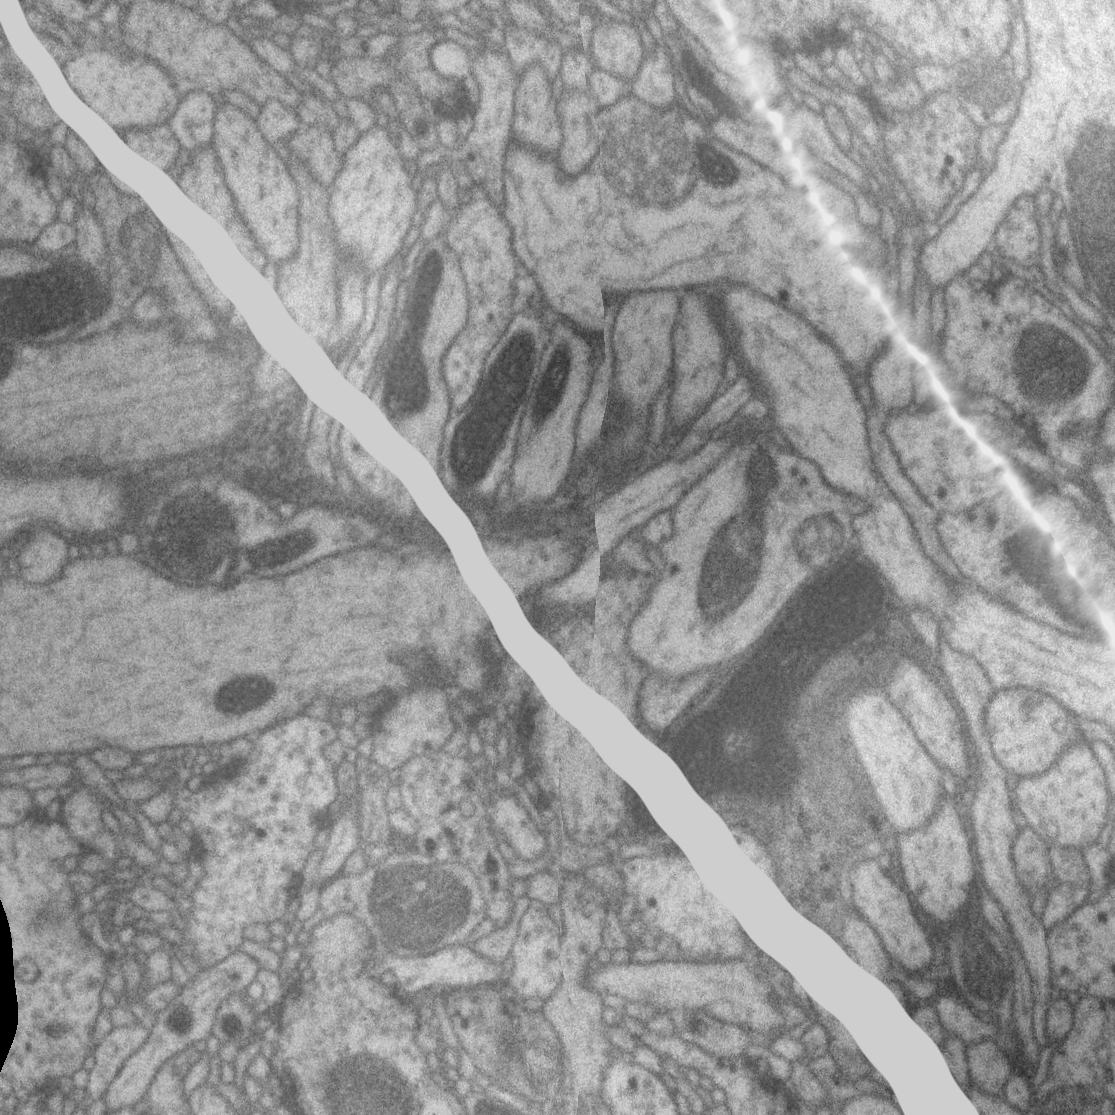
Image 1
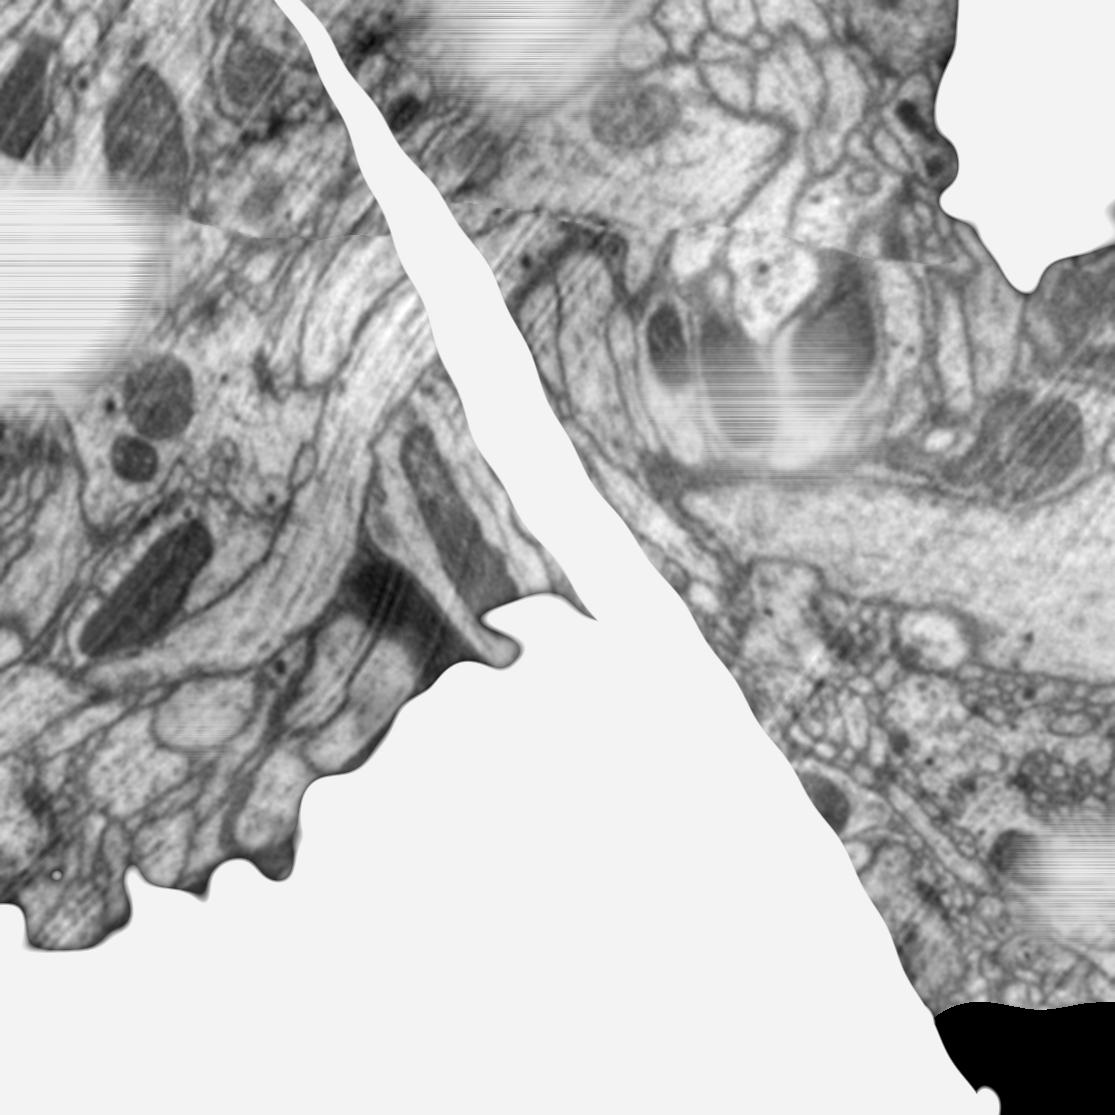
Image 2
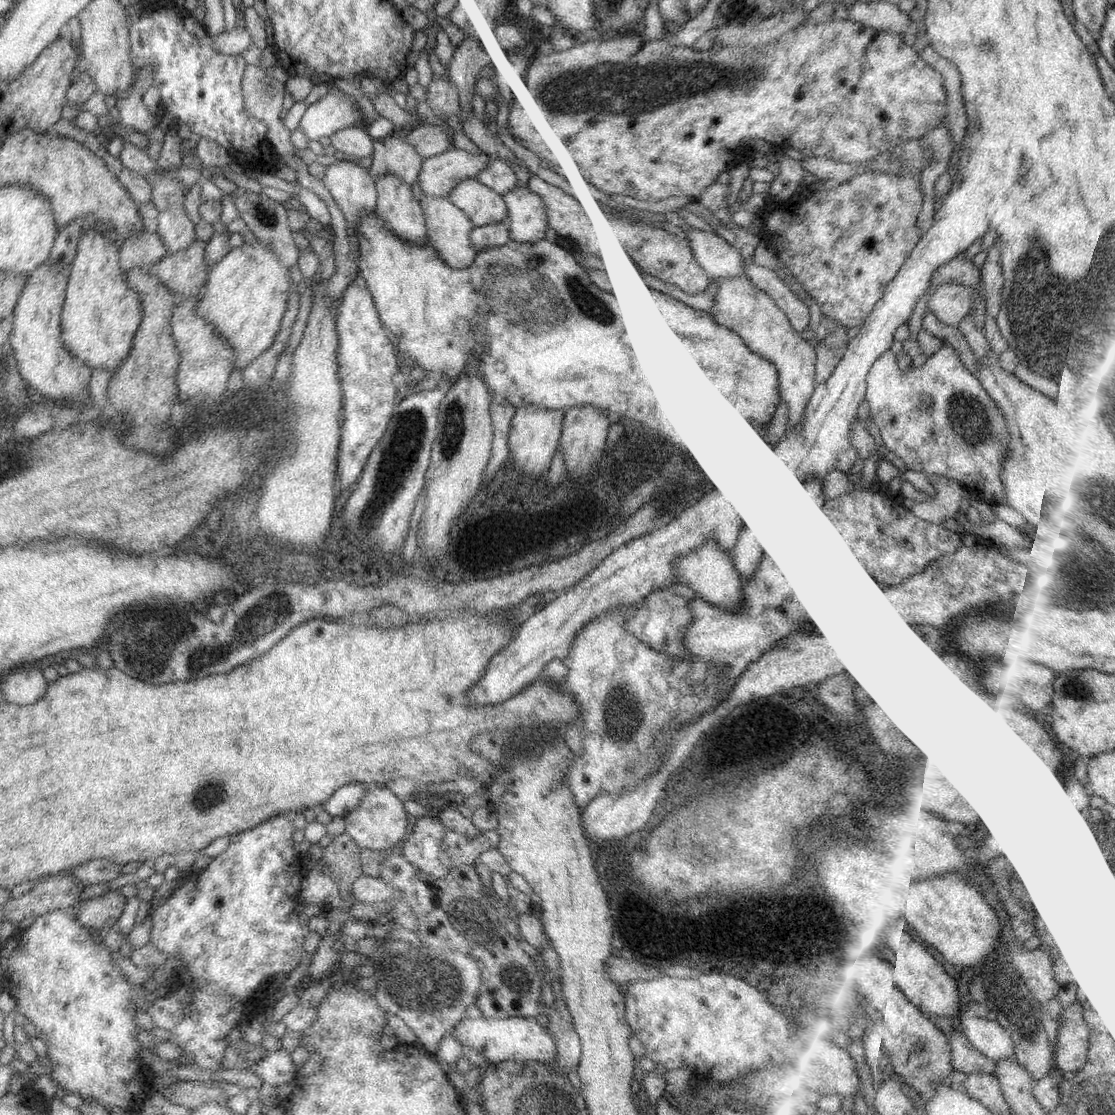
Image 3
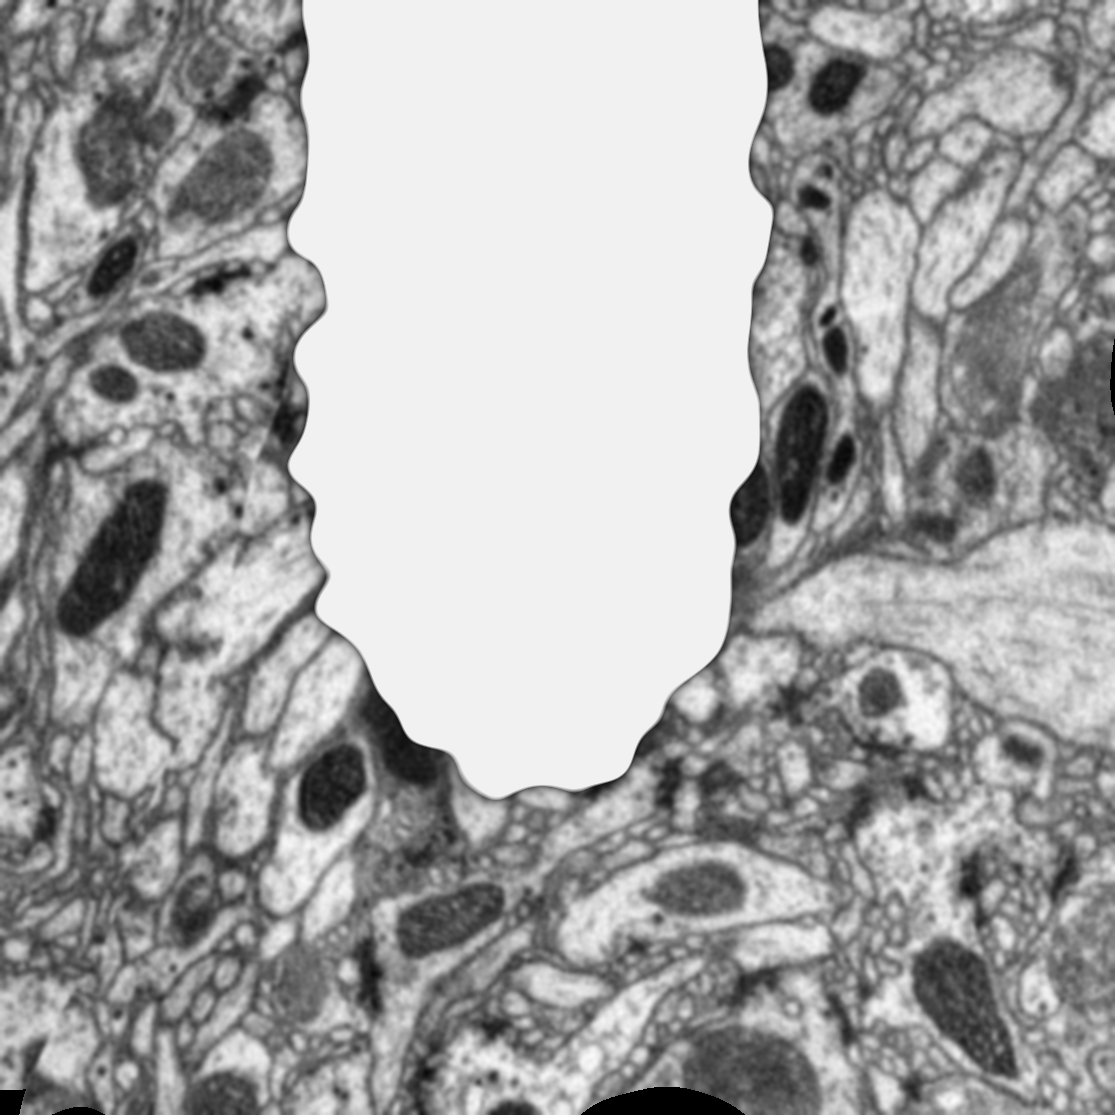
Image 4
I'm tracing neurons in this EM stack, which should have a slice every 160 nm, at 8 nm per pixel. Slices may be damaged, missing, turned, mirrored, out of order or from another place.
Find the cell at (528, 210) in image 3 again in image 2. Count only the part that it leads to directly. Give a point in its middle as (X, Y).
(642, 45)

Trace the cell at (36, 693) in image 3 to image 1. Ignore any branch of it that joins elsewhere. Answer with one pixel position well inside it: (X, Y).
(43, 559)

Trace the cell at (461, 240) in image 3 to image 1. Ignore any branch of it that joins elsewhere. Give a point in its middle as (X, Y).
(579, 146)

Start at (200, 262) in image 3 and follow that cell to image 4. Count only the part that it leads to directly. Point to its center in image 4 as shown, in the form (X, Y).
(934, 181)

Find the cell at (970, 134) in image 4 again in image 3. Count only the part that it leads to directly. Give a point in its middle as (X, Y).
(145, 250)

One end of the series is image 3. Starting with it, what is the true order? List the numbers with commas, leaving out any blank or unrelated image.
3, 1, 2, 4

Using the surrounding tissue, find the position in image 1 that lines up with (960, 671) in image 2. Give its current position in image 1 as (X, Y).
(250, 736)

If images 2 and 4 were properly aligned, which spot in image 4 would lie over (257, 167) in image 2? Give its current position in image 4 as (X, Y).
(217, 147)

